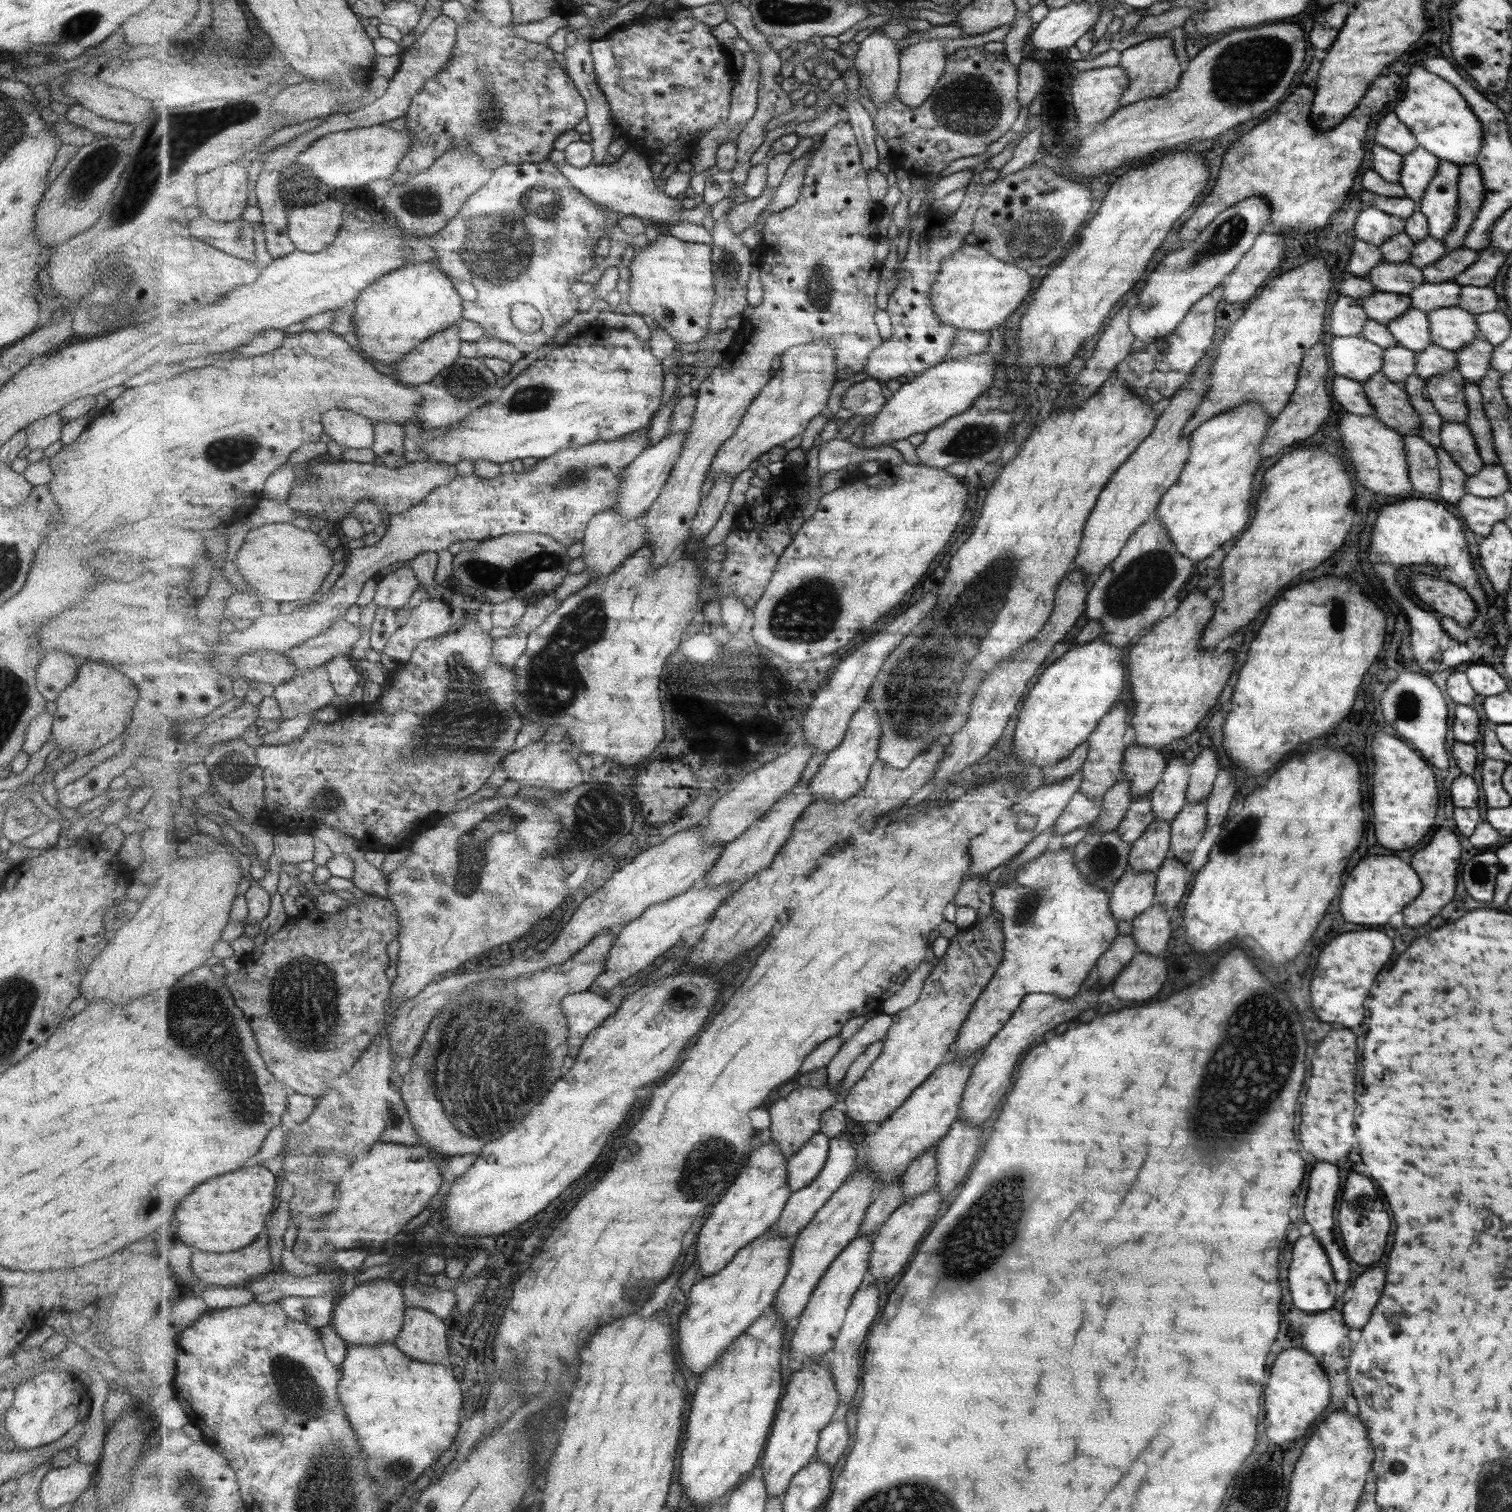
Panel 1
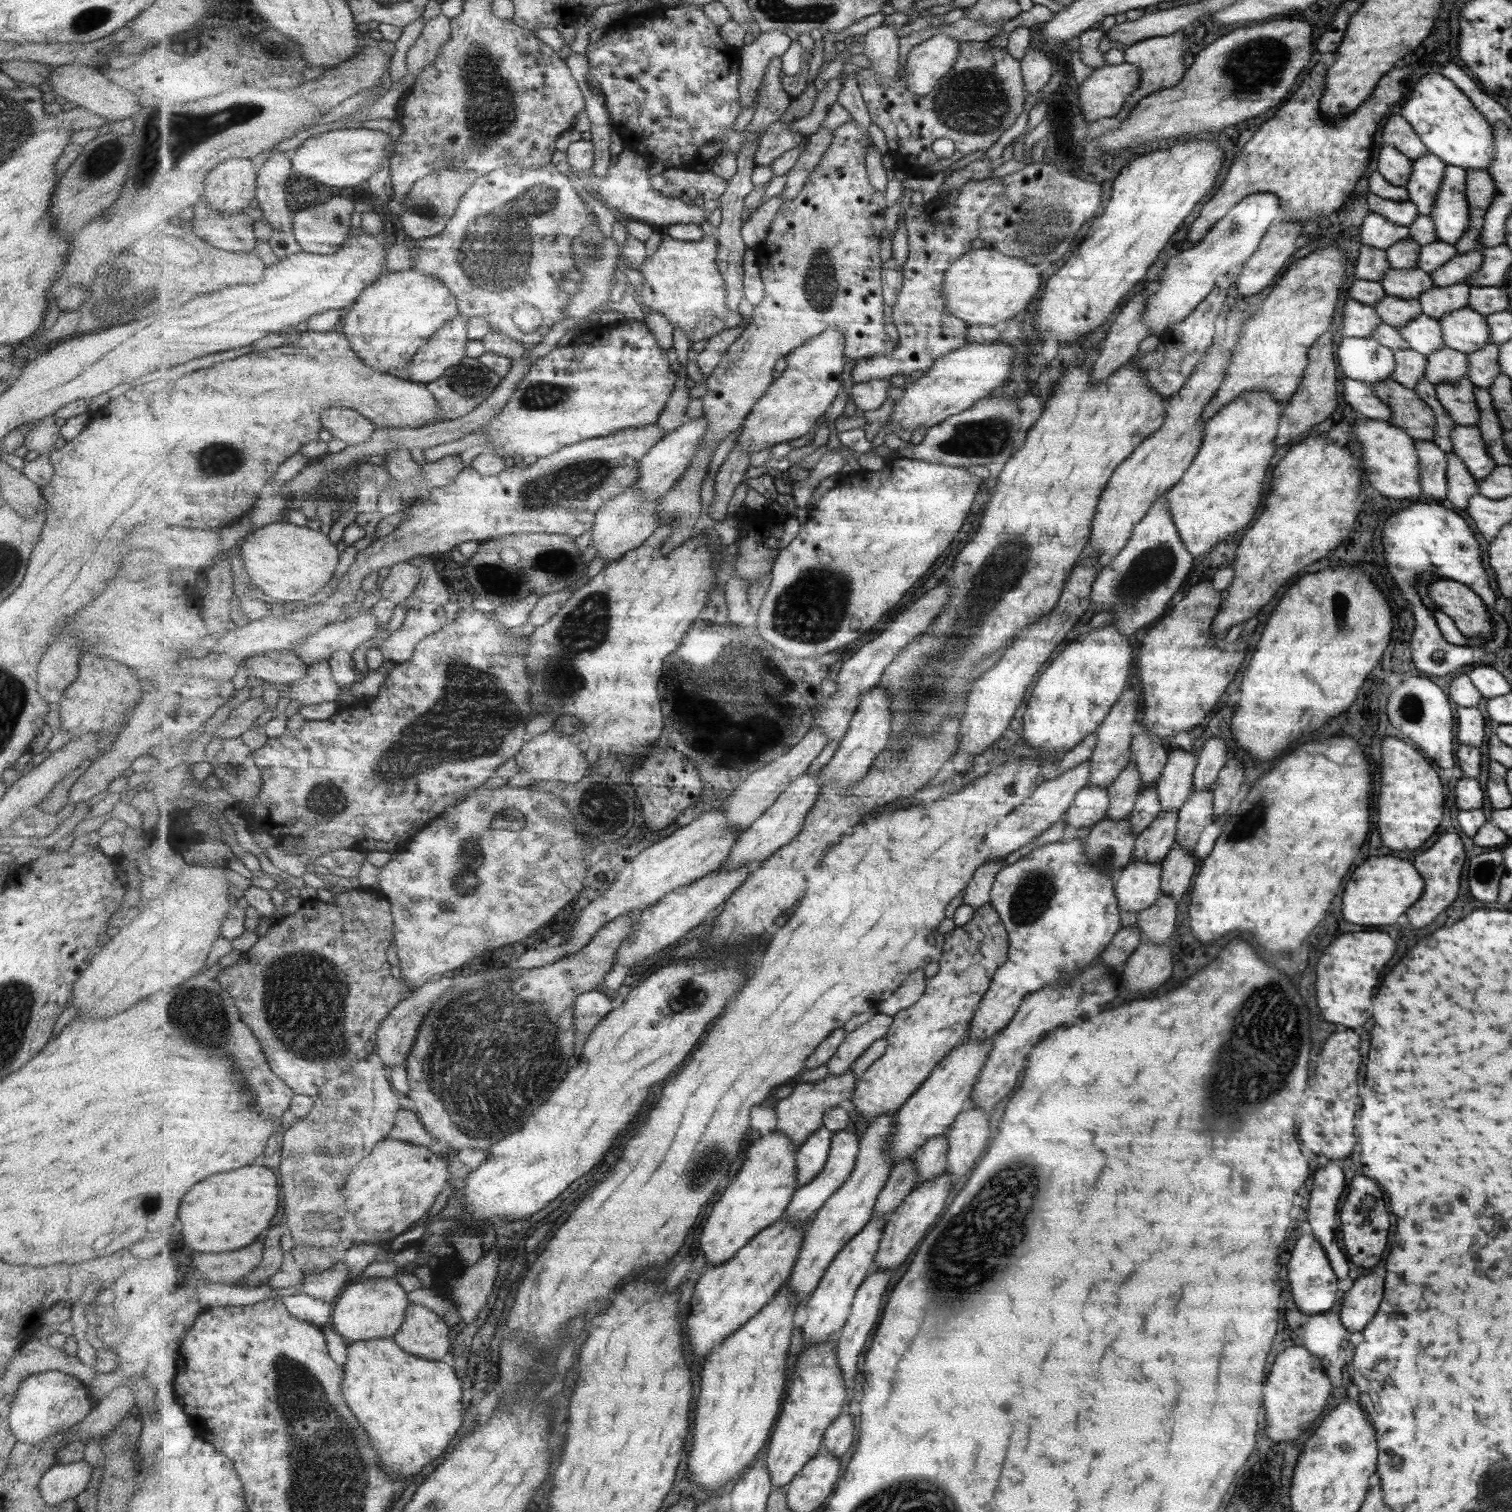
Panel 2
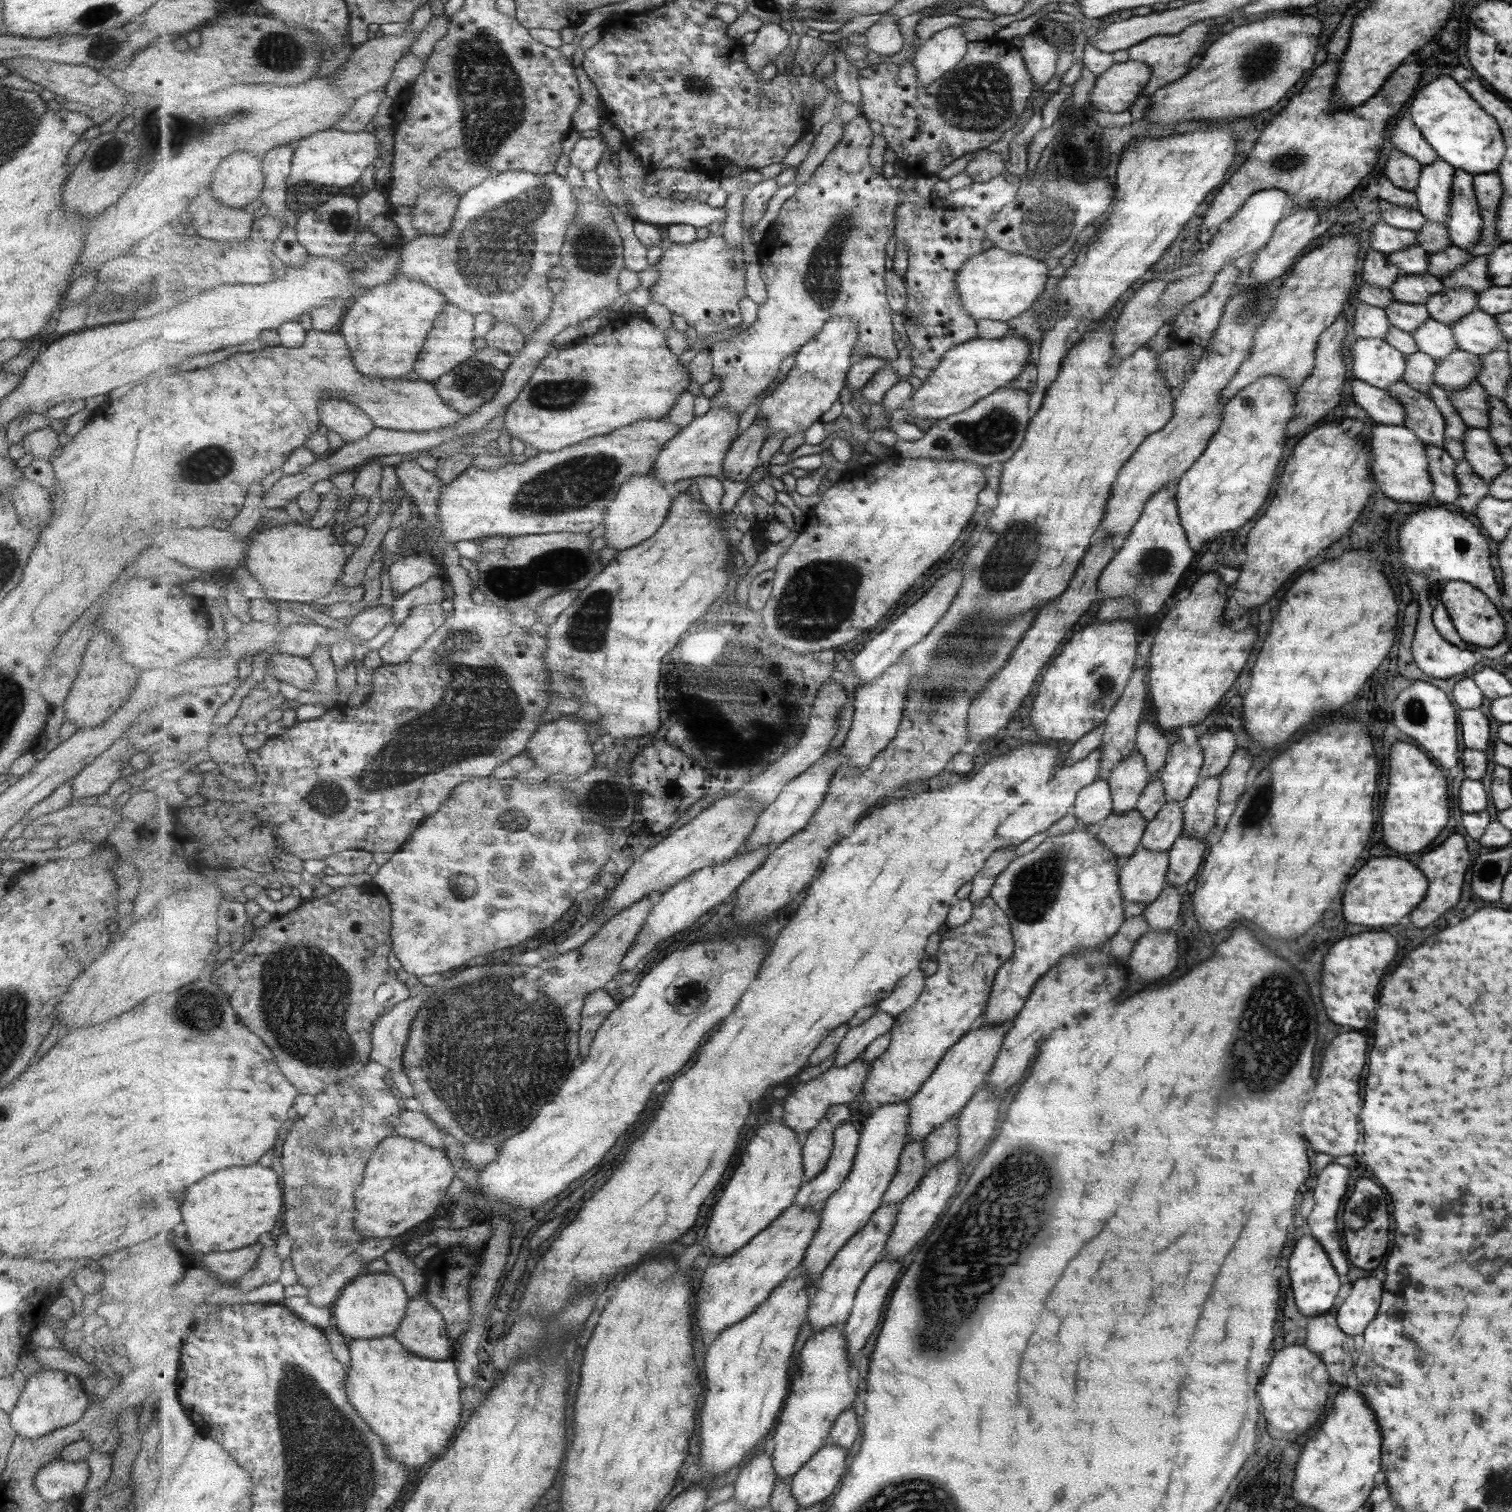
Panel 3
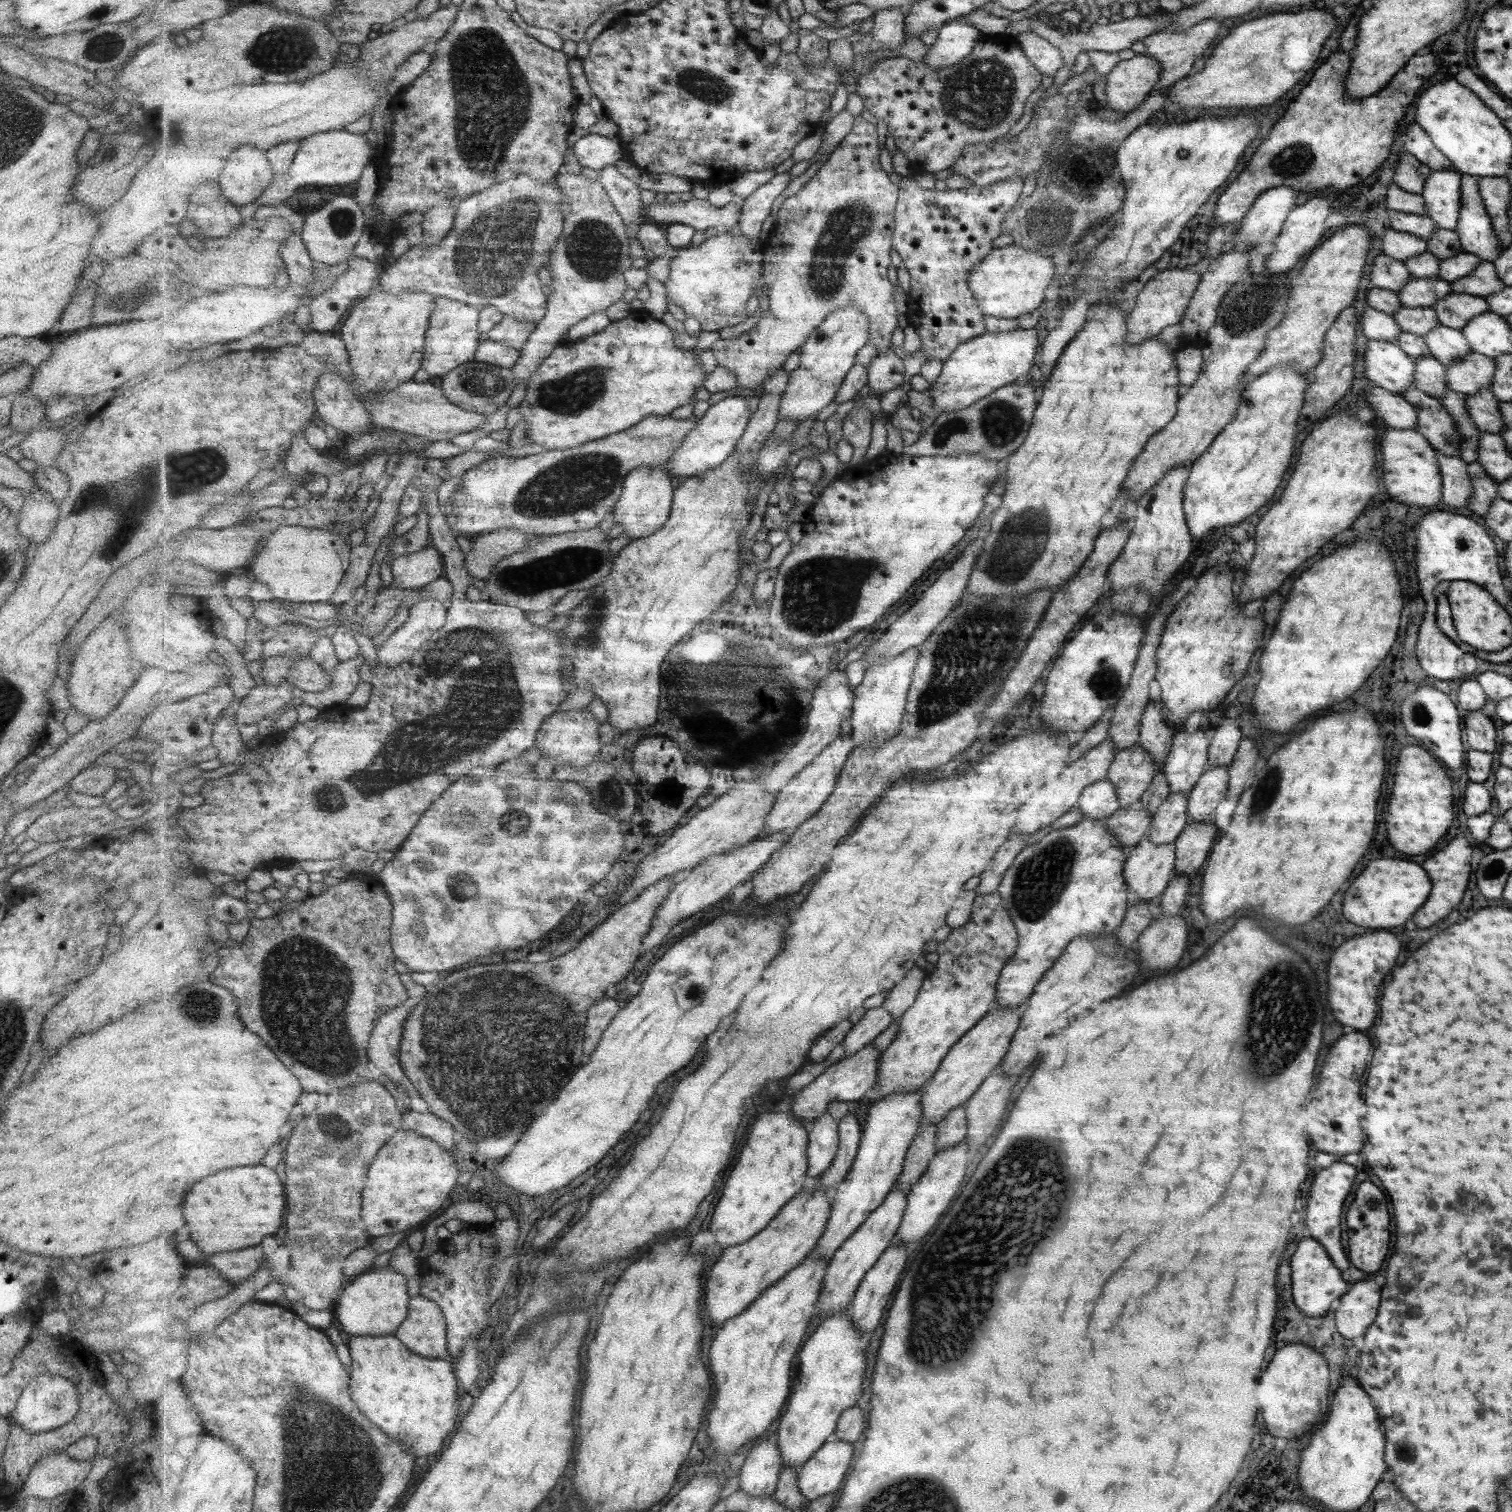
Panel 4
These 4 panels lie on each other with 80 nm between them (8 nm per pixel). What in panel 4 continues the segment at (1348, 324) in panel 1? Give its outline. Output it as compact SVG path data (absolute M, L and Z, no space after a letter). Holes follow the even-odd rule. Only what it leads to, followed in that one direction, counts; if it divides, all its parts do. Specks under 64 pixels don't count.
M1367 307L1363 315L1358 316L1359 328L1368 340L1381 340L1390 343L1396 342L1396 336L1400 333L1398 326L1393 322L1391 315L1379 310Z

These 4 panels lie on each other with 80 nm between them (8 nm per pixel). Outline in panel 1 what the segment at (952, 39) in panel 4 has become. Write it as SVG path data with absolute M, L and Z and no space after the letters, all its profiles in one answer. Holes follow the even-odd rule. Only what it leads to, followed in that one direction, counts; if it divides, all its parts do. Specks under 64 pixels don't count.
M943 40L921 41L918 44L908 46L901 52L901 73L898 86L899 96L907 103L909 108L919 108L941 81L947 67L947 57L950 55L945 52L945 42Z

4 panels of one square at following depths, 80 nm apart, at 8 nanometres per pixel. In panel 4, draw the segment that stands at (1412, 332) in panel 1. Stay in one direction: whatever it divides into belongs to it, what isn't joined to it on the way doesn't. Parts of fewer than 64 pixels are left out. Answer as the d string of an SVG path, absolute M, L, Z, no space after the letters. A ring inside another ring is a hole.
M1436 326L1421 337L1429 347L1430 356L1446 367L1457 362L1464 354L1472 353L1462 331L1453 330L1451 327Z

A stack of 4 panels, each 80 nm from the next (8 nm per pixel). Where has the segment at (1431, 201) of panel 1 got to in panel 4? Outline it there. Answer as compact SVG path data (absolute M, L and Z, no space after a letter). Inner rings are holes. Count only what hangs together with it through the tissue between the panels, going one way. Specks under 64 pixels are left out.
M1461 174L1461 208L1456 230L1463 250L1480 261L1493 262L1502 253L1500 240L1493 230L1476 183L1477 178Z

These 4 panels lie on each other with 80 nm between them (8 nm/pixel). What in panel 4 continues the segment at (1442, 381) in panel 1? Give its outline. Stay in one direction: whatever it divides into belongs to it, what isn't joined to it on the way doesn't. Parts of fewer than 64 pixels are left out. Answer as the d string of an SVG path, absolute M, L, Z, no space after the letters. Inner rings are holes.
M1481 389L1473 396L1466 395L1466 407L1480 432L1499 434L1503 428L1501 412L1499 412L1498 400L1488 389Z

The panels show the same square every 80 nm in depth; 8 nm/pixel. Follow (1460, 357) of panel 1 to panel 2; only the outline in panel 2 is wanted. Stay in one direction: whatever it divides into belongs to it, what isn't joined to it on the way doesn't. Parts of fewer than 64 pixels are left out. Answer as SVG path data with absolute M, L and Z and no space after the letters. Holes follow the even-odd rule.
M1488 342L1487 345L1468 354L1466 376L1477 388L1490 388L1494 376L1500 374L1499 349L1495 343Z

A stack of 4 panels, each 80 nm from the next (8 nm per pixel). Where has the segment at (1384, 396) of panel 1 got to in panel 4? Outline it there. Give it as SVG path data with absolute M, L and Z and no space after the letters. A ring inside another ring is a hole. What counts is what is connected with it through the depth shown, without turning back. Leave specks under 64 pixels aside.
M1413 386L1399 395L1418 411L1418 421L1414 425L1414 430L1422 434L1438 453L1457 457L1461 435L1449 411L1445 410L1437 399Z

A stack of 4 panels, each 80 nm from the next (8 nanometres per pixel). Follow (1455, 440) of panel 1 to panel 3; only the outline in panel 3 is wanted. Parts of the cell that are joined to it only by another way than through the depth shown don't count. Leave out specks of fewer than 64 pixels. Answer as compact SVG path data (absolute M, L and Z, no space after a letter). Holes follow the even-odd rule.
M1468 428L1463 439L1465 458L1485 483L1493 482L1506 470L1506 464L1486 429Z

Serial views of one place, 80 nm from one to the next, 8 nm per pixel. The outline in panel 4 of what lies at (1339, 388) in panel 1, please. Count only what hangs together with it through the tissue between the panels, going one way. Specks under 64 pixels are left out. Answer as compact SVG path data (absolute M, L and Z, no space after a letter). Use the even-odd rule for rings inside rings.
M1372 386L1366 397L1367 404L1375 410L1375 414L1388 428L1414 430L1418 421L1418 411L1401 395Z

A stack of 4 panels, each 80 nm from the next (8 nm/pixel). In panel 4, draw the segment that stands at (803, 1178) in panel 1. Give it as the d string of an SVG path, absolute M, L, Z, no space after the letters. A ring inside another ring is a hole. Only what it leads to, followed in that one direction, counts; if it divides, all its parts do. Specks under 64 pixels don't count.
M828 1110L810 1126L810 1169L808 1176L814 1181L826 1173L835 1162L839 1152L840 1120L837 1120Z

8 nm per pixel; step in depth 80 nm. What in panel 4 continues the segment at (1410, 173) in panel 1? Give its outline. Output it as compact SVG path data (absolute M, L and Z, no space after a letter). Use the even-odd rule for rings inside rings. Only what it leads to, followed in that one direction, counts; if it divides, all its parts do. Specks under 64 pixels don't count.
M1455 170L1430 171L1423 187L1422 202L1425 216L1431 218L1439 227L1456 230L1461 208L1461 179Z

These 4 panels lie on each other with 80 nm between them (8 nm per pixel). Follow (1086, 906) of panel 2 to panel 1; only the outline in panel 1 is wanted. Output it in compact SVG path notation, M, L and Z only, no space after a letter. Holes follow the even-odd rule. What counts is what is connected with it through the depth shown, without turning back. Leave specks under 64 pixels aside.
M1060 847L1057 850L1051 850L1049 852L1042 852L1037 855L1033 860L1024 862L1021 866L1016 868L1014 872L1014 878L1005 879L998 887L992 890L992 907L1001 914L1001 929L1004 934L1004 954L1002 962L996 969L992 980L988 983L988 986L983 989L983 993L979 995L978 1000L974 1003L973 1008L969 1014L967 1014L966 1021L963 1022L963 1029L959 1032L958 1044L955 1044L953 1049L953 1059L955 1060L967 1060L971 1055L977 1054L983 1050L988 1042L1002 1030L1002 1027L1010 1021L1011 1015L1013 1015L1018 1007L1022 1003L1022 999L1027 995L1041 993L1041 994L1053 994L1055 998L1059 999L1071 999L1078 991L1081 982L1086 978L1087 973L1093 966L1096 965L1097 959L1100 954L1103 954L1117 933L1117 922L1112 915L1110 906L1110 894L1109 890L1103 890L1101 887L1095 886L1090 883L1078 870L1075 864L1074 852L1072 848Z

